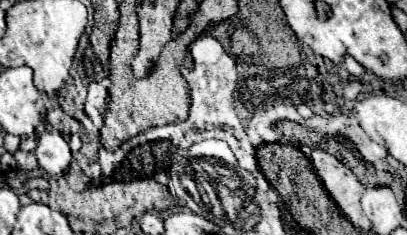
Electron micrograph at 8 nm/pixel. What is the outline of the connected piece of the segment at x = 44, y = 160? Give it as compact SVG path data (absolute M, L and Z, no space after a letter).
M46 131L38 137L38 147L36 147L36 157L38 163L44 171L50 173L50 177L58 179L62 177L72 163L72 151L70 145L64 141L64 137L56 131Z

